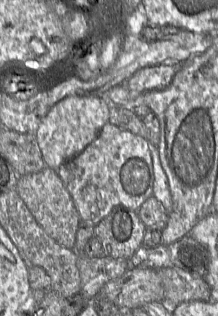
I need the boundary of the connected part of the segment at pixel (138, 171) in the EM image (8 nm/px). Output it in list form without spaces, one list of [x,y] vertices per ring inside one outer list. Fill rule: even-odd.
[[[107,122],[97,137],[56,173],[69,192],[82,221],[97,225],[115,207],[137,212],[153,196],[153,165],[149,141]]]

